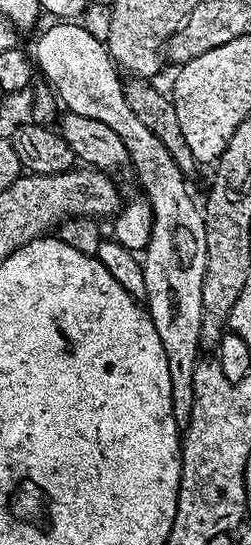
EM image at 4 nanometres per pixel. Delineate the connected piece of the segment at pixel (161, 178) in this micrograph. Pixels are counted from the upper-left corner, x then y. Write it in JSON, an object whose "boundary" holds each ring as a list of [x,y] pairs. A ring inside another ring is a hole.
{"boundary":[[[61,20],[58,22],[53,23],[55,25],[49,27],[37,40],[37,44],[35,46],[35,54],[33,50],[33,60],[36,64],[36,67],[39,68],[44,76],[42,76],[46,83],[51,86],[55,96],[58,98],[58,101],[62,104],[62,107],[70,114],[75,114],[79,116],[86,116],[91,120],[98,120],[103,124],[112,128],[113,132],[117,132],[118,138],[121,140],[123,145],[126,148],[128,163],[130,164],[131,169],[133,168],[135,172],[135,176],[142,188],[140,190],[142,195],[147,199],[150,204],[151,208],[151,228],[150,228],[150,238],[149,242],[143,251],[142,257],[142,264],[143,264],[143,275],[145,276],[145,288],[146,288],[146,296],[144,298],[145,301],[145,308],[147,313],[149,314],[155,331],[157,332],[157,336],[161,341],[161,346],[163,351],[165,351],[165,358],[169,365],[169,380],[170,380],[170,396],[173,399],[173,418],[174,422],[178,424],[181,428],[187,426],[189,420],[189,414],[193,408],[193,372],[195,371],[195,366],[199,361],[199,355],[197,355],[198,350],[201,350],[201,343],[200,343],[200,328],[201,328],[201,320],[203,319],[203,305],[201,304],[201,281],[204,280],[204,272],[205,272],[205,226],[204,226],[204,218],[202,209],[197,205],[195,206],[195,202],[192,196],[189,194],[187,190],[187,186],[185,184],[186,179],[185,175],[178,170],[177,164],[175,164],[175,160],[171,157],[171,154],[165,148],[165,145],[156,137],[156,135],[152,134],[148,128],[146,128],[143,123],[140,122],[138,117],[131,111],[129,105],[127,105],[127,101],[125,100],[124,90],[123,90],[123,82],[116,68],[114,62],[111,59],[111,54],[108,52],[106,48],[106,43],[102,40],[99,40],[93,36],[93,34],[89,34],[87,30],[82,26],[82,24],[71,21],[71,20]]]}

